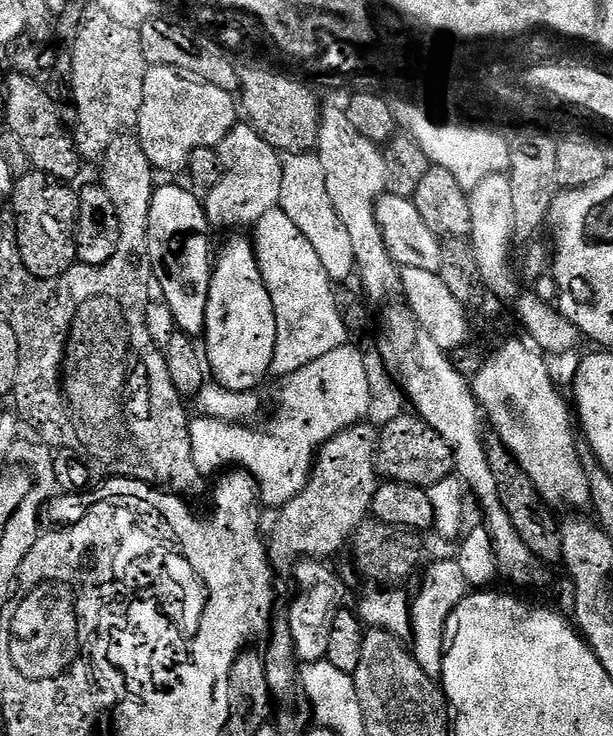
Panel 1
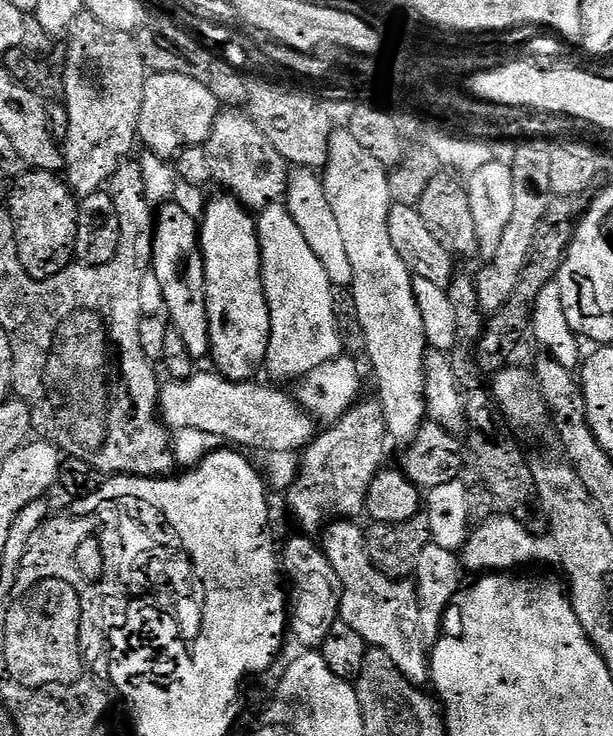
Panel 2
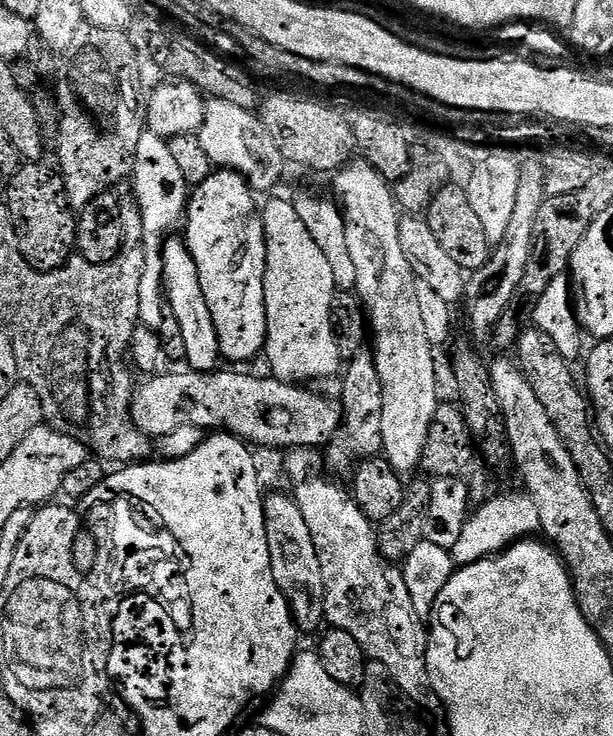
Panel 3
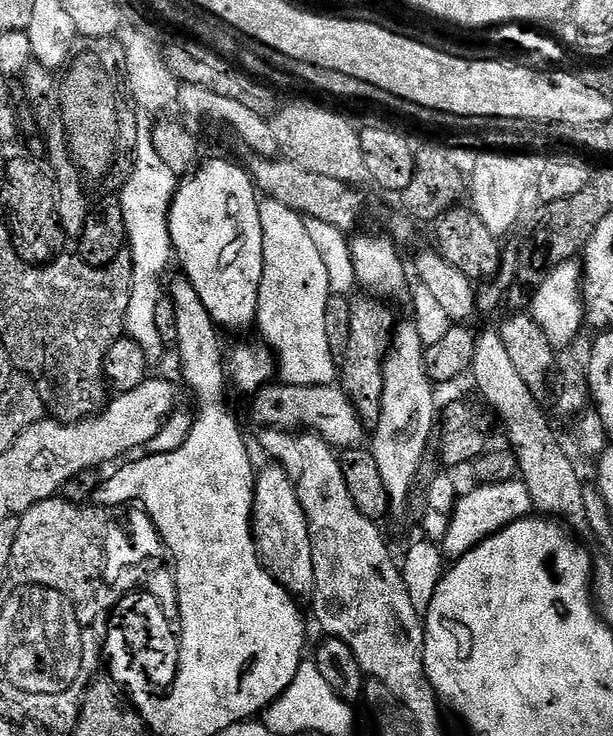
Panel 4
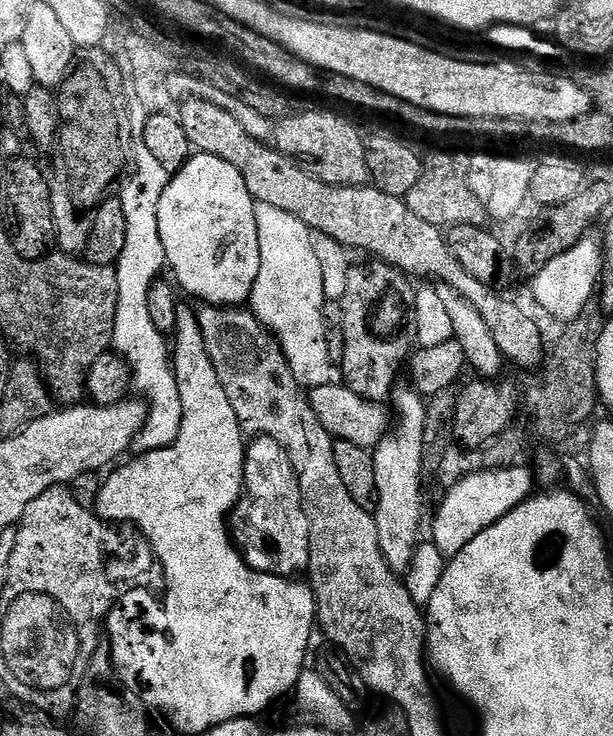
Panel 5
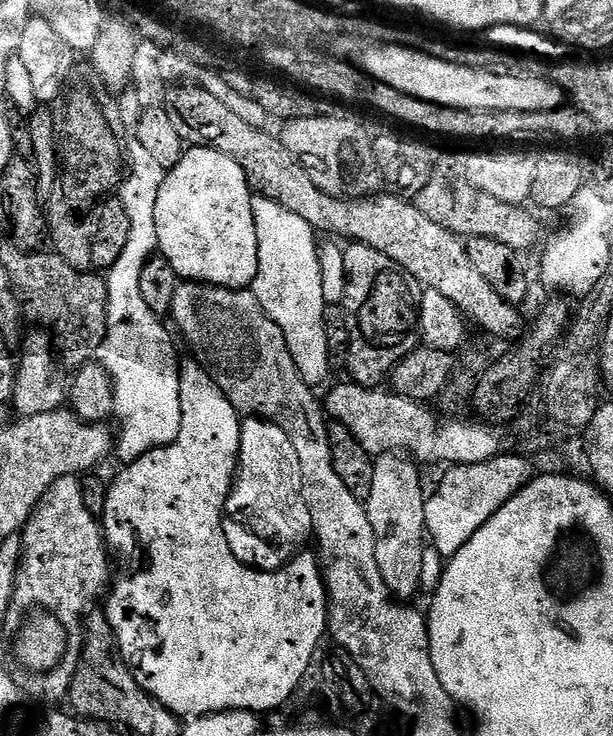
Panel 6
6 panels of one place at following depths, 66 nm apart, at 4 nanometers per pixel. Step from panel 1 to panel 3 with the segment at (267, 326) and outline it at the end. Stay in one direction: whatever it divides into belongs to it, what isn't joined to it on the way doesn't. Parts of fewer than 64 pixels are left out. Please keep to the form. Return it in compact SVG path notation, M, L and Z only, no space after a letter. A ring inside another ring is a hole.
M227 170L213 171L210 178L206 178L201 184L195 185L194 191L191 193L186 209L186 221L188 220L188 236L186 235L186 243L190 254L194 258L194 266L198 266L198 282L202 282L202 294L206 294L206 306L210 306L210 318L214 322L214 330L218 334L218 346L220 347L220 355L225 361L233 360L233 365L240 366L243 360L252 360L258 357L264 351L264 343L266 342L266 334L268 327L266 326L266 294L264 293L264 279L266 278L266 238L264 237L264 217L261 209L256 208L257 197L251 188L248 187L248 181L243 176L239 176L237 172Z

